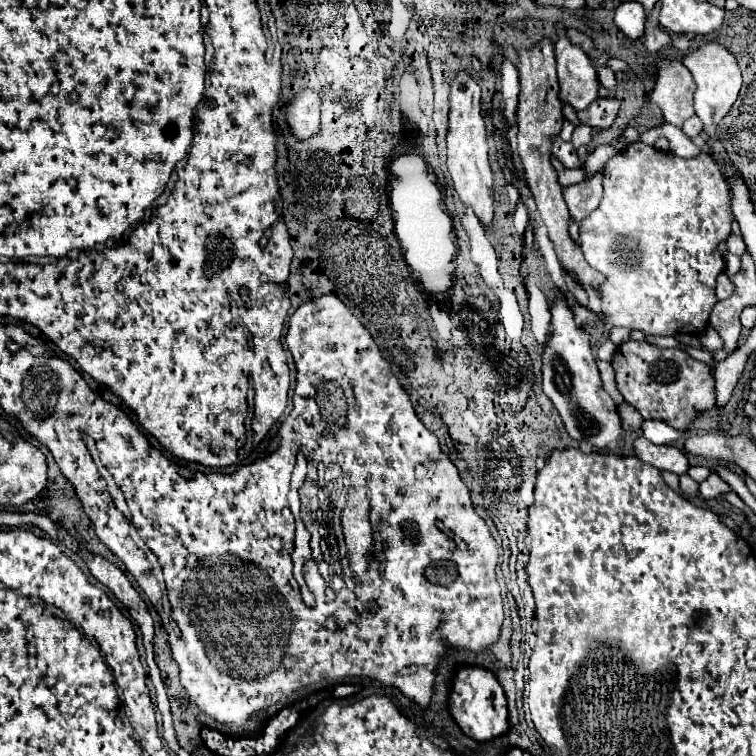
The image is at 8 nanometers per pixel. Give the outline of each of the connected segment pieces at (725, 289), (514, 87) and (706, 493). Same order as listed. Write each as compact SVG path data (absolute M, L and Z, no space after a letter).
M726 272L718 274L718 280L716 280L716 296L718 296L718 300L730 298L732 292L734 292L734 282L730 280L730 276Z
M504 56L502 60L502 96L504 96L504 116L508 118L508 122L512 126L516 126L514 122L514 112L516 112L516 98L518 98L520 86L518 86L518 70L514 66L514 62Z
M710 474L702 484L700 484L700 496L704 500L712 500L712 498L718 498L722 496L724 492L728 492L730 486L718 476L718 474Z

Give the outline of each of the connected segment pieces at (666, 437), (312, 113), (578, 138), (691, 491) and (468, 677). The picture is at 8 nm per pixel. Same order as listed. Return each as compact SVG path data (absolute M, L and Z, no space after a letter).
M644 420L642 422L642 434L652 444L670 444L682 436L682 432L672 430L668 424L664 424L660 420Z
M312 90L296 94L286 108L286 120L298 138L310 138L316 134L320 130L320 96Z
M581 124L574 129L571 143L577 150L582 145L588 144L591 141L591 134L592 128L587 125Z
M680 476L680 490L688 496L688 498L698 498L698 484L688 476Z
M478 666L458 670L450 694L450 712L462 728L462 732L476 742L490 742L494 738L504 736L510 730L504 690L492 672Z

